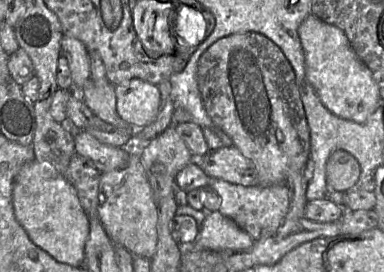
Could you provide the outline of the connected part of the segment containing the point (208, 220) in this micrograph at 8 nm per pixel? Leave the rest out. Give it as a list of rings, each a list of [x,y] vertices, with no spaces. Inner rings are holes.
[[[219,211],[207,212],[207,216],[202,224],[197,238],[190,246],[182,247],[182,254],[185,249],[198,248],[214,251],[237,251],[250,248],[255,240],[234,221],[224,216]]]

